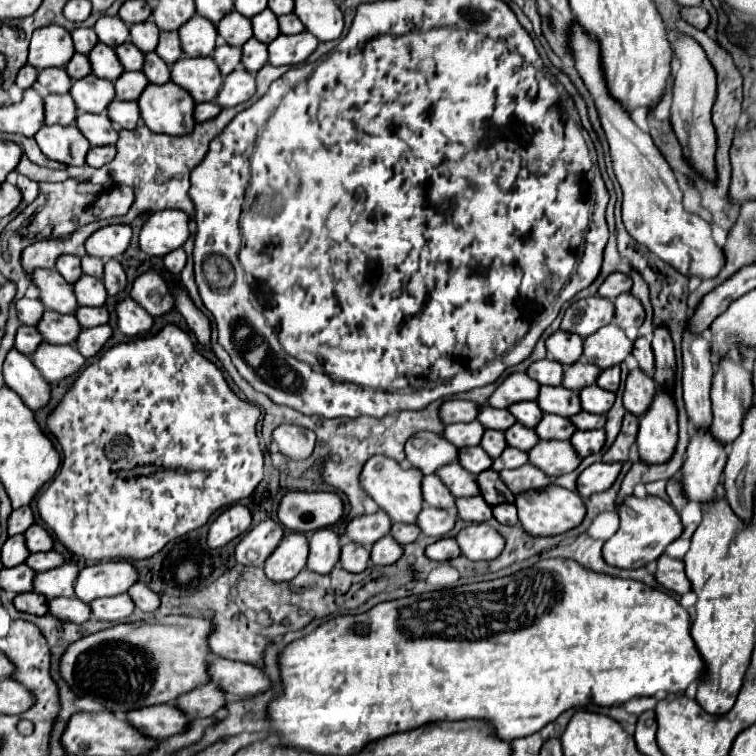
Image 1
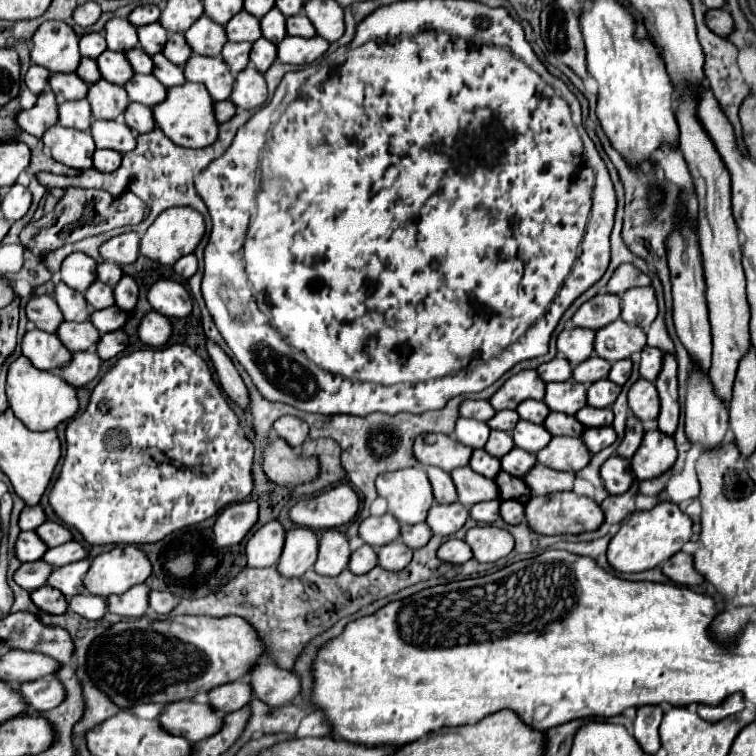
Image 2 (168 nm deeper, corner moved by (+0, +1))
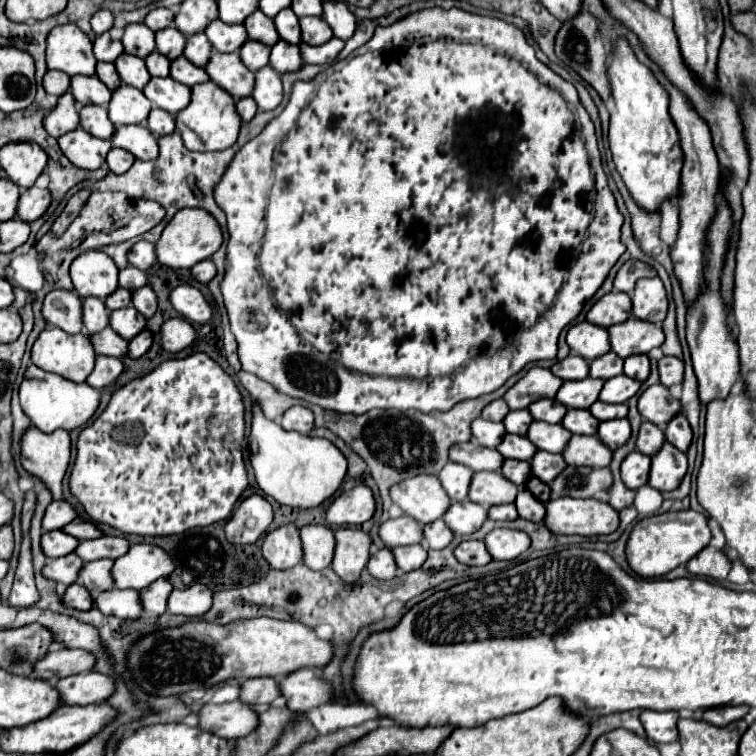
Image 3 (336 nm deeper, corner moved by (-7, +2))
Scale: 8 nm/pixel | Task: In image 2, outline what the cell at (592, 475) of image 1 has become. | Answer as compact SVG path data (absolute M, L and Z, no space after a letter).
M609 457L601 469L599 475L603 479L603 485L607 489L609 495L621 495L631 487L633 481L633 471L631 471L631 463L623 457Z

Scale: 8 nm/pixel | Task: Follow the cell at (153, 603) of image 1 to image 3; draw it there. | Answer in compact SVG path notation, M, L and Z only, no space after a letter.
M194 584L184 590L172 590L168 598L168 612L198 618L212 606L212 590L204 584Z

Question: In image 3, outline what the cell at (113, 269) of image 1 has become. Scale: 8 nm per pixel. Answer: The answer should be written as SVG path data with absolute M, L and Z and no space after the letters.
M144 286L136 292L132 292L132 304L140 314L144 314L146 318L152 318L158 308L158 298L150 286Z

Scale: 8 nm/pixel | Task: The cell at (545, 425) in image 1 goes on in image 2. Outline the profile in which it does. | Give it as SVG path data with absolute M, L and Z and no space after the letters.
M549 413L543 425L551 435L569 435L569 437L581 437L585 429L575 417L561 413Z

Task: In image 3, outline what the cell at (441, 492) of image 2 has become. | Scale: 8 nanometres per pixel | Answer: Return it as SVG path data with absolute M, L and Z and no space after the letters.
M450 462L442 468L438 478L440 478L444 490L448 492L448 496L452 498L452 502L462 502L468 498L472 474L474 474L474 470L466 468L464 464L456 464L456 462Z

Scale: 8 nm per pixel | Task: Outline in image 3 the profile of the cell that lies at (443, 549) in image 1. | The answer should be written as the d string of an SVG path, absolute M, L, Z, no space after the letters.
M466 540L456 548L454 554L466 566L486 566L492 562L492 556L488 554L482 540Z

